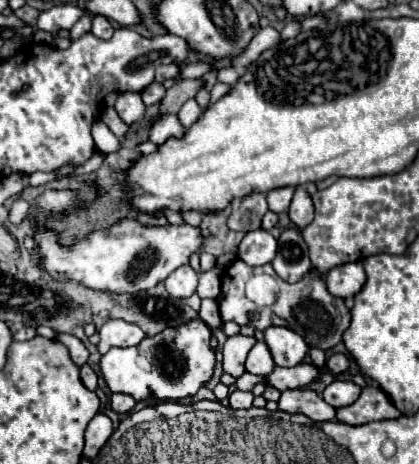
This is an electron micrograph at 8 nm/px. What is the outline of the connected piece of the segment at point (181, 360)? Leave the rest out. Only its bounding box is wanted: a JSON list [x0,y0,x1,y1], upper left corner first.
[99,320,215,400]

